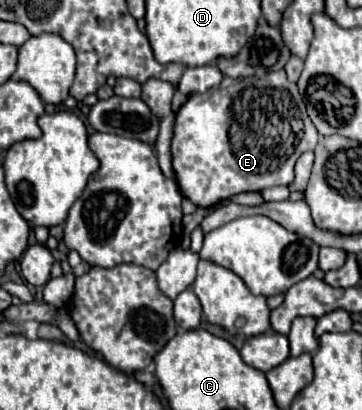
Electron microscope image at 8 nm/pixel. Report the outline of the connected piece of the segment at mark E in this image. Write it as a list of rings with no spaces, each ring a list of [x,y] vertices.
[[[271,70],[263,78],[249,76],[233,80],[225,88],[195,92],[175,114],[175,128],[171,140],[173,172],[179,190],[185,198],[201,208],[215,206],[219,200],[241,192],[261,192],[271,186],[289,186],[293,182],[295,160],[317,146],[317,128],[307,116],[305,102],[285,70]]]

